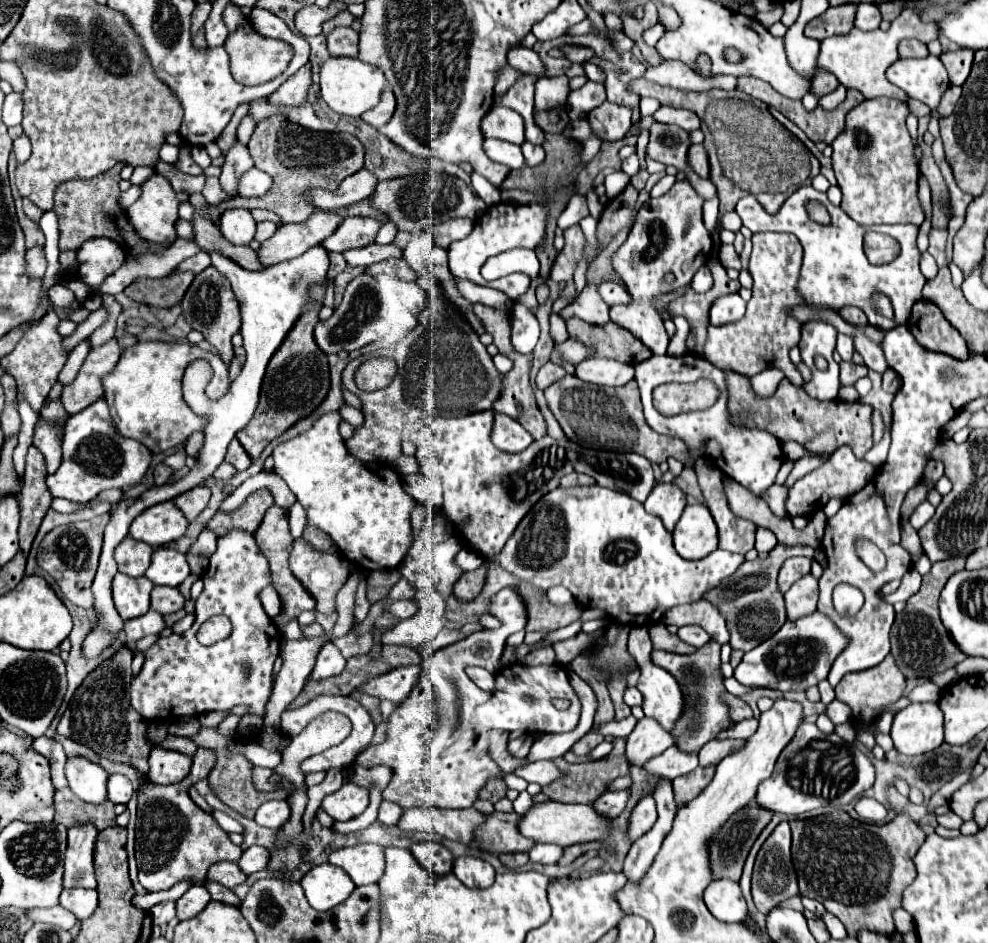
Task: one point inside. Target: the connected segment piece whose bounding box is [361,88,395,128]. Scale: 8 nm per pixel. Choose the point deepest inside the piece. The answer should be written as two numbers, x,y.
381,114

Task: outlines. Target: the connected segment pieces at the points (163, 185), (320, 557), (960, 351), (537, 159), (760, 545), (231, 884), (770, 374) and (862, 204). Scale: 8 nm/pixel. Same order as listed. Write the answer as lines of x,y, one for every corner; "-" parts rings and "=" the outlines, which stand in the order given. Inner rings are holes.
153,174
141,188
141,198
127,210
135,232
147,242
173,242
177,238
177,206
187,200
187,194
177,196
171,184
159,174
=
299,538
293,542
293,550
289,556
289,568
291,568
293,576
303,584
303,588
307,588
307,592
315,598
315,602
317,602
315,610
317,612
321,612
321,614
335,612
335,596
351,572
351,564
343,554
317,552
303,538
=
929,300
915,302
907,328
923,348
931,348
933,352
943,352
953,358
969,356
965,340
955,332
955,328
951,328
951,324
947,324
941,310
=
523,142
523,156
527,160
527,166
537,166
543,161
543,146
535,146
529,142
=
757,528
757,542
755,542
755,548
757,548
759,552
771,552
775,544
777,544
775,534
771,534
771,532
765,530
765,528
=
219,862
209,868
207,874
209,880
217,880
219,884
225,884
227,888
235,888
247,880
243,872
239,872
239,866
235,862
=
765,370
761,374
755,374
751,378
751,384
753,384
753,390
759,394
759,396
771,396
777,388
777,384
785,378
785,374
781,370
=
873,98
847,114
845,130
833,140
833,170
843,192
841,208
857,224
915,224
925,220
917,196
919,168
913,140
905,126
909,108
901,100

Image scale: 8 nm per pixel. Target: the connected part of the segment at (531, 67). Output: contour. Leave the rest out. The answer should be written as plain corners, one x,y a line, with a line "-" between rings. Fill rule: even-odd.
517,46
517,48
509,50
507,62
515,64
515,68
519,68
521,72
531,74
531,76
535,76
535,78
547,76
547,74
545,74
545,64
543,64
543,60
537,56
537,52
533,52
533,50
525,48
525,46

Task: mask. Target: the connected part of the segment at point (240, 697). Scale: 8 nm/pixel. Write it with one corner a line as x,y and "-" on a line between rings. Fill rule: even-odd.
229,530
227,534
219,536
217,540
217,550
209,558
209,568
203,574
205,588
201,596
197,598
195,606
195,622
193,626
183,632
183,634
171,634
167,638
159,638
147,652
145,652
145,664
137,676
131,680
131,706
149,722
163,722
171,716
197,716
209,710
229,710
237,704
247,704
251,706
249,712
263,716
265,712
265,702
271,692
271,672
273,672
273,662
279,656
279,644
281,644
281,632
275,628
273,620
267,616
267,612
261,606
259,592
271,584
271,572
269,572
269,562
265,554
259,550
255,544
255,538
247,530
-
215,614
223,614
231,620
233,632
225,638
219,640
211,646
203,646
197,640
197,630
199,626
209,620

